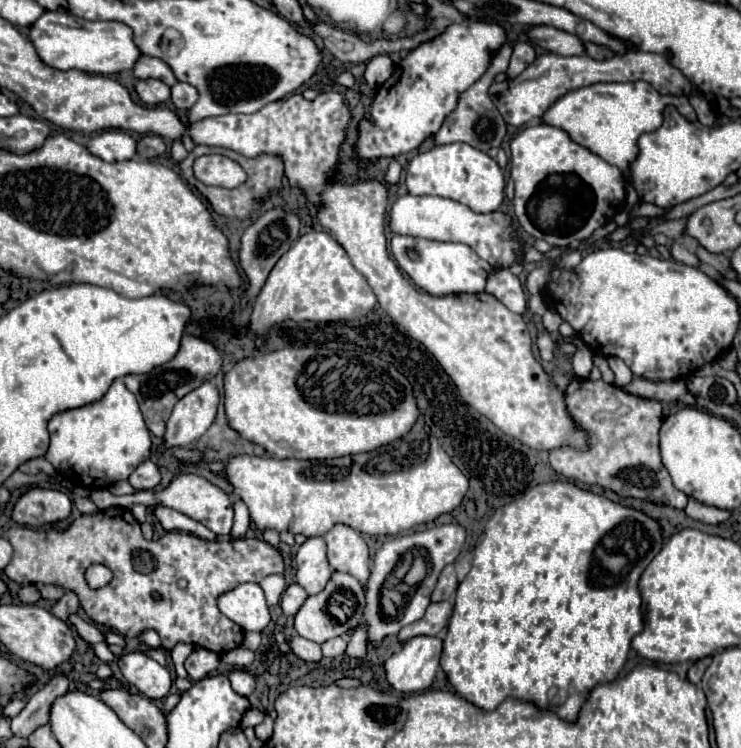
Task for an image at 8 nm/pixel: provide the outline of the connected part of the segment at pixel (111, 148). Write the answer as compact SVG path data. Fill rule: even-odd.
M106 130L102 134L96 134L86 144L88 152L106 160L106 162L118 162L118 160L130 160L136 154L136 140L120 130Z

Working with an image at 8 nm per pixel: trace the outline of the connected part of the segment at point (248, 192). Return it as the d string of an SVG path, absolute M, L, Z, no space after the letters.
M192 150L192 152L180 162L182 178L184 178L190 186L194 186L194 188L210 202L212 210L218 212L220 216L246 218L246 216L256 208L256 200L260 200L260 198L264 198L264 196L268 196L270 192L274 192L274 190L280 188L280 182L282 182L282 176L284 176L284 160L282 160L278 154L260 154L260 156L256 156L256 158L246 158L246 156L242 156L242 154L238 154L238 152L232 152L232 150L222 150L222 154L228 156L228 158L232 158L234 162L238 162L238 164L244 168L244 172L248 174L246 182L240 184L238 188L228 190L228 188L218 188L218 186L196 184L196 178L194 178L194 174L192 174L192 162L194 162L194 158L196 158L196 150Z

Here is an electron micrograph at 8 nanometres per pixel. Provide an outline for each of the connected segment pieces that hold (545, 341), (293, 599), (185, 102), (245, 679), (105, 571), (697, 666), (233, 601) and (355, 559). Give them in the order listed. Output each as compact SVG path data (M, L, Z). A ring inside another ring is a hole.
M538 332L536 346L538 346L538 354L540 354L542 360L552 360L554 358L556 342L554 342L554 338L548 332Z
M290 584L290 586L284 590L282 600L280 600L282 612L284 612L286 616L294 616L294 614L300 610L300 606L306 602L306 598L308 598L308 594L304 592L304 588L302 588L300 584Z
M176 82L176 84L170 88L170 92L172 92L172 96L170 96L172 104L174 104L176 108L180 108L180 110L192 108L194 102L198 100L196 88L190 86L190 84L184 84L184 82Z
M234 670L230 674L230 680L234 684L232 688L238 690L240 694L252 694L256 690L256 682L254 682L254 678L246 670Z
M94 564L86 570L86 582L94 590L104 588L106 584L110 584L110 580L112 580L112 570L104 564Z
M698 660L698 662L694 662L694 664L690 666L690 670L688 670L688 680L698 686L700 680L702 680L702 676L704 676L704 672L706 672L706 662L704 662L704 660Z
M246 582L218 596L218 608L242 630L262 632L270 622L270 610L258 584Z
M336 524L328 534L324 534L328 546L328 562L334 570L352 574L362 584L370 576L368 568L368 546L364 538L346 524Z

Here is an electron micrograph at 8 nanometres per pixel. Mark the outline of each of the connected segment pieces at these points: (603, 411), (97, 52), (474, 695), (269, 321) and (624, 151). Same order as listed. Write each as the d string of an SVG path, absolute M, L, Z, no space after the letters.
M574 378L566 388L566 410L574 420L576 428L582 428L588 436L588 450L576 448L558 448L550 452L550 464L558 474L566 478L574 478L586 484L598 484L618 492L620 496L634 496L648 500L658 492L658 472L662 470L662 460L658 452L658 430L662 424L662 406L658 400L648 400L634 396L614 384L606 384L604 380L588 380L588 378Z
M44 12L36 24L30 26L30 42L40 60L56 70L82 70L88 74L118 74L132 70L140 50L132 42L132 30L120 22L88 22L70 16L68 12Z
M548 482L548 484L528 487L514 498L514 502L498 508L486 524L484 538L474 550L472 568L456 592L454 612L448 622L448 636L444 640L444 652L440 658L442 670L448 674L448 680L452 682L456 692L462 698L470 700L472 704L480 706L482 710L494 710L504 698L520 698L520 700L530 700L534 704L540 704L542 708L548 708L560 714L568 722L574 720L580 706L588 698L590 690L600 682L612 682L616 678L616 674L622 670L626 662L632 638L644 628L642 596L638 590L638 580L646 570L646 566L662 550L662 546L664 546L664 536L662 536L660 522L640 510L616 504L600 494L582 490L572 482Z
M308 232L276 262L264 288L256 296L250 314L250 334L256 338L256 350L262 350L268 330L284 320L354 320L366 316L374 306L376 294L366 278L352 266L344 248L328 232Z
M608 82L608 84L592 84L592 86L584 86L584 88L576 88L566 92L562 98L558 98L544 114L542 114L542 122L546 122L548 126L556 126L560 130L564 130L576 144L588 148L590 152L598 154L600 158L604 158L606 162L618 166L626 176L628 176L628 164L636 158L638 154L638 136L644 132L654 132L656 128L660 128L662 124L662 114L666 106L674 106L686 120L696 120L696 114L688 102L686 96L674 96L674 94L666 94L662 96L660 92L656 92L648 82Z

